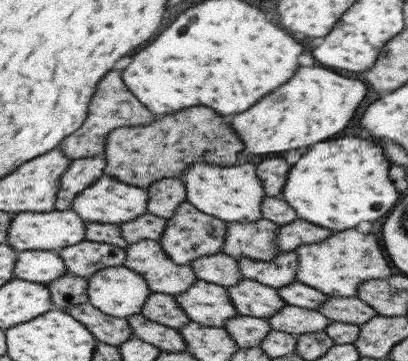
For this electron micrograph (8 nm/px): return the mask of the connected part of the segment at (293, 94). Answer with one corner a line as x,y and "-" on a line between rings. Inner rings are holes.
298,67
284,85
264,95
250,109
234,115
230,127
244,143
244,149
254,155
308,147
342,131
364,93
364,85
356,79
346,79
322,67

